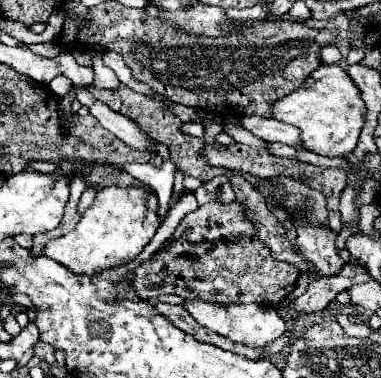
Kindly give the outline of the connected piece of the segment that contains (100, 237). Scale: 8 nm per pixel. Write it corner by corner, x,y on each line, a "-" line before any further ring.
107,186
97,192
93,206
83,214
83,218
77,222
75,230
49,240
43,254
47,258
57,260
59,264
65,264
75,274
99,274
101,270
123,266
137,258
137,254
151,242
155,236
161,218
157,214
157,194
143,190
143,186
135,188
119,188
119,186

